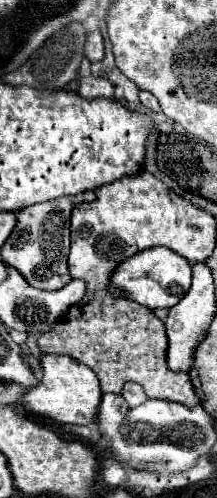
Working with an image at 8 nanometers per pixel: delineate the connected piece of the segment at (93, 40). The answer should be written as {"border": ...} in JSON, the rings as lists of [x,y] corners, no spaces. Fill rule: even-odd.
{"border":[[[94,30],[92,34],[88,34],[84,54],[86,54],[86,58],[90,62],[102,60],[102,56],[104,56],[104,38],[102,38],[102,32],[100,30]]]}

